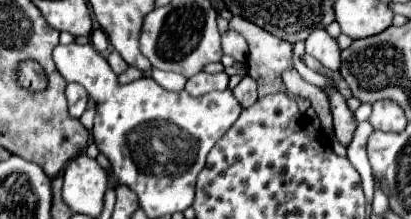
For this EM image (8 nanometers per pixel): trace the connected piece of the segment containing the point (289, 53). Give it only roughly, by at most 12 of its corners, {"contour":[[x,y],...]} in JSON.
{"contour":[[231,17],[249,43],[247,71],[259,97],[285,91],[293,45]]}

